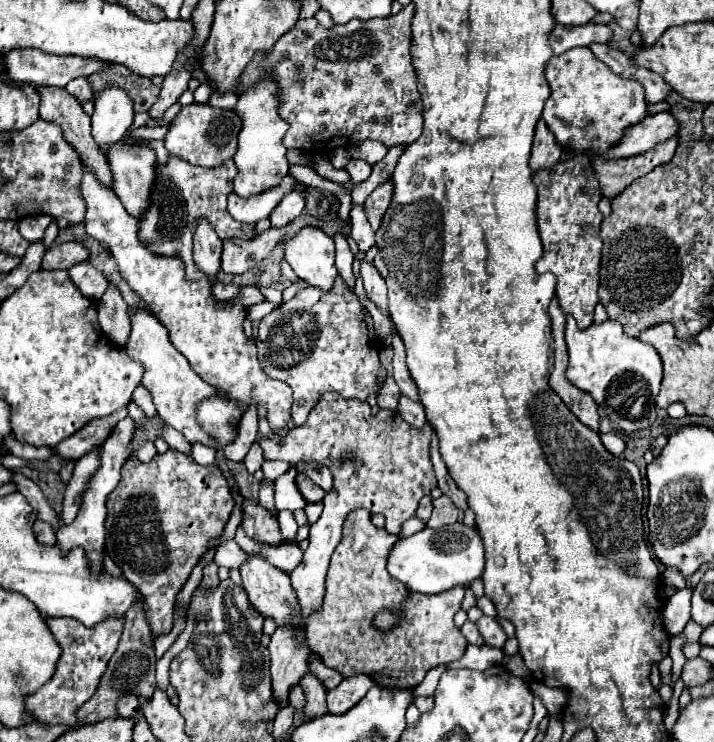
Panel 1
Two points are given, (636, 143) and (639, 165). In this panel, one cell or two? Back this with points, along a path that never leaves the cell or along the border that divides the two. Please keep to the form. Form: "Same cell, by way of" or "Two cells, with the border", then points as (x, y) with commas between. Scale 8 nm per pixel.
Two cells, with the border (591, 157), (602, 157), (605, 161), (610, 161), (639, 156), (653, 149), (656, 144), (668, 141), (668, 138), (678, 135)

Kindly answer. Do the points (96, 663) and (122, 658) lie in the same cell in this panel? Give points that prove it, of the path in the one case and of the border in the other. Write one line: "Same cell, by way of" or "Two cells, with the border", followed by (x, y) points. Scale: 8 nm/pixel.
Two cells, with the border (76, 714), (80, 706), (83, 706), (84, 702), (87, 702), (95, 694), (100, 678), (106, 671), (112, 654), (118, 647), (125, 619)

